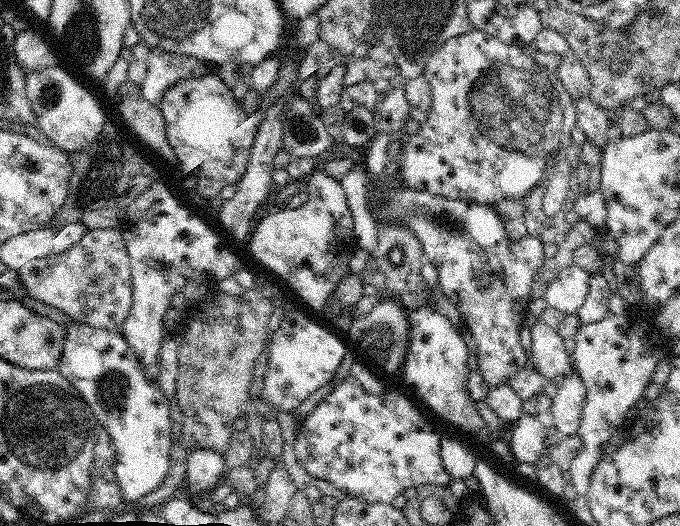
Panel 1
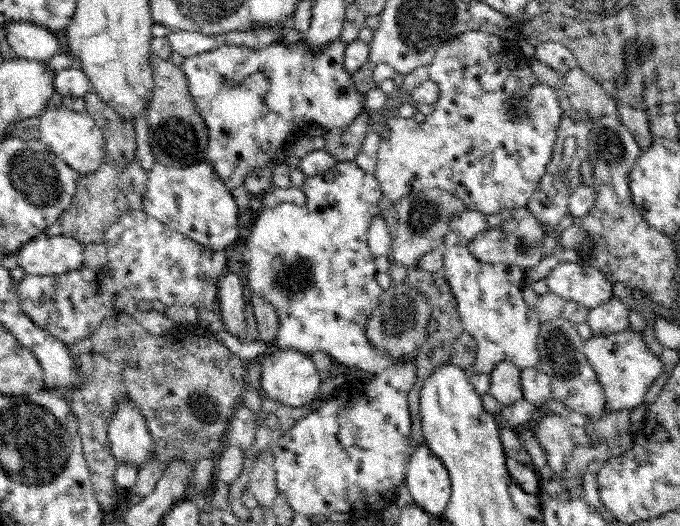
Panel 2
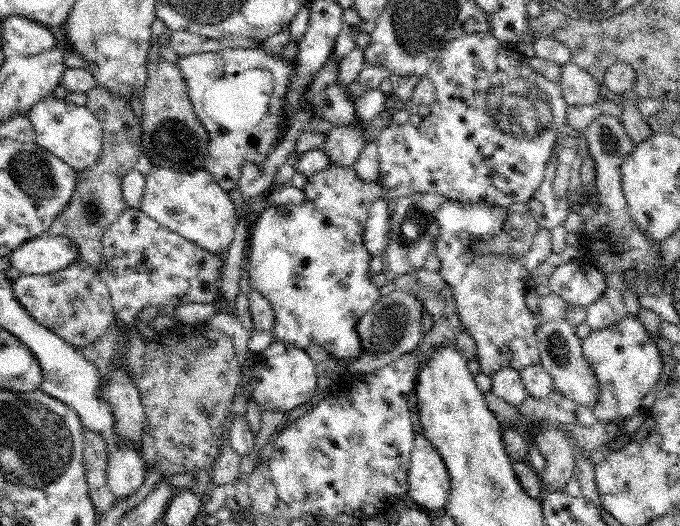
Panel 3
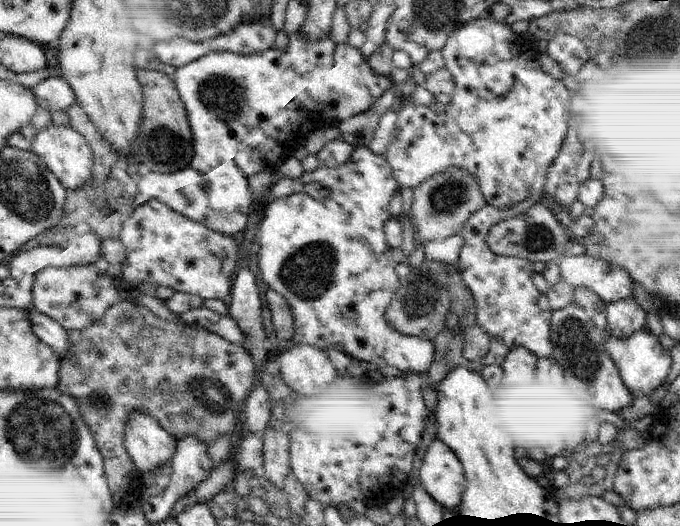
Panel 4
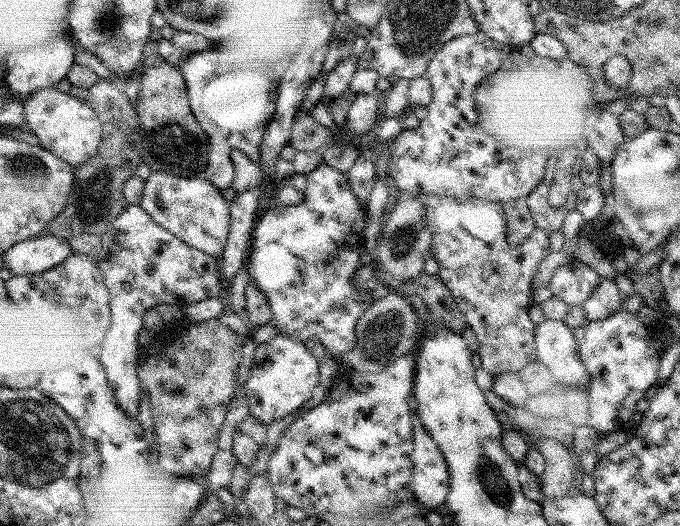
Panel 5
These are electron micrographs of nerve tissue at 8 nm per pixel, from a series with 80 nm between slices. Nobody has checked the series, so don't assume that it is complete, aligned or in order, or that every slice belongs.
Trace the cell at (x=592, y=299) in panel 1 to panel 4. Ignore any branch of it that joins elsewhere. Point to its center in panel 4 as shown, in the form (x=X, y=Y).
(x=624, y=318)

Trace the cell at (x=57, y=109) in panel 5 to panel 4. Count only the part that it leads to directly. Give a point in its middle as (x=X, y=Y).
(x=66, y=153)

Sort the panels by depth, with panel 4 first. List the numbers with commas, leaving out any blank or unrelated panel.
4, 2, 3, 5, 1

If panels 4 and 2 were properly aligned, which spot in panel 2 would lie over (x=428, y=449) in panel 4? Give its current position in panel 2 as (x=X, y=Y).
(x=415, y=459)

